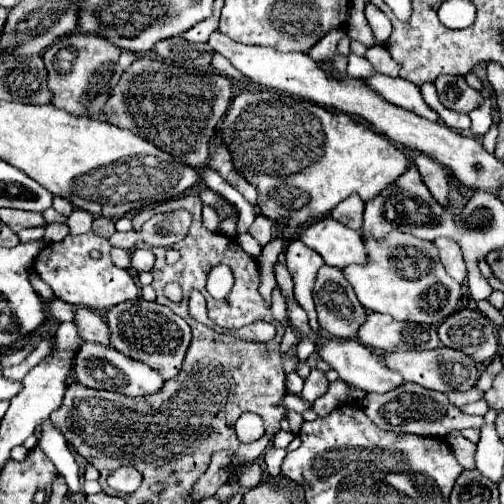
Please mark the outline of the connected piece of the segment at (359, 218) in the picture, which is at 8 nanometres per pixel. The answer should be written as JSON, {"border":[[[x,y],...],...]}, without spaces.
{"border":[[[351,194],[347,200],[343,200],[341,204],[337,204],[331,210],[331,216],[339,222],[347,222],[351,226],[355,226],[357,230],[361,230],[363,224],[363,210],[365,210],[365,202],[361,200],[359,194]]]}

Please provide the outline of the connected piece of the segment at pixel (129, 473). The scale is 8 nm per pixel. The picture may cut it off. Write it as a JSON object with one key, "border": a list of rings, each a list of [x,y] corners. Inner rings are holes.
{"border":[[[121,466],[109,474],[109,486],[121,494],[129,494],[139,488],[141,473],[133,466]]]}

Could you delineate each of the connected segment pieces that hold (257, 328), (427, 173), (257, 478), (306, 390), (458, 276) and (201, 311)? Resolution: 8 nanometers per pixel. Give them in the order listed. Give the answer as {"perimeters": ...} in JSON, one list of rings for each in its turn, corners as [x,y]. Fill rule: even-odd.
{"perimeters":[[[[255,322],[255,324],[243,326],[239,330],[231,330],[231,334],[239,336],[239,338],[249,338],[255,342],[269,342],[269,340],[273,340],[275,332],[277,332],[275,326],[269,322]]],[[[419,154],[415,158],[415,166],[417,166],[425,186],[429,188],[429,192],[435,196],[435,200],[441,206],[447,206],[447,200],[449,200],[449,176],[447,176],[445,168],[441,164],[437,164],[435,160],[427,158],[425,154]]],[[[257,464],[247,466],[239,476],[239,484],[245,488],[253,488],[261,482],[261,468]]],[[[313,368],[311,374],[309,374],[309,378],[305,380],[305,386],[303,386],[301,398],[307,400],[309,404],[313,404],[319,396],[323,396],[323,394],[327,392],[327,388],[329,388],[329,380],[327,380],[325,372],[319,370],[319,368]]],[[[445,237],[437,238],[434,244],[446,272],[459,284],[465,284],[467,269],[459,244]]],[[[191,292],[191,298],[189,298],[189,314],[191,314],[195,320],[207,324],[209,328],[221,330],[219,326],[215,326],[215,324],[209,320],[209,316],[207,316],[207,308],[205,308],[205,298],[203,298],[201,292]]]]}

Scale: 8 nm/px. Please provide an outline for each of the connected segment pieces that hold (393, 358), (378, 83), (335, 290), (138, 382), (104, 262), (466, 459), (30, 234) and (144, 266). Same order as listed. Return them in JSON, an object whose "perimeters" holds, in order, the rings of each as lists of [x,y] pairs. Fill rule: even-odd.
{"perimeters":[[[[437,348],[429,352],[391,352],[383,356],[383,362],[389,368],[399,370],[405,380],[443,394],[449,394],[453,390],[471,390],[479,378],[477,364],[467,354],[453,348]]],[[[375,74],[373,78],[365,80],[377,94],[381,94],[387,102],[403,106],[405,110],[411,110],[431,122],[437,122],[437,112],[431,112],[431,108],[421,98],[421,92],[415,84],[403,80],[403,78],[389,78],[383,74]]],[[[321,266],[319,268],[317,280],[315,280],[315,288],[313,288],[313,300],[315,300],[319,324],[329,336],[339,338],[339,340],[353,340],[353,338],[357,338],[357,330],[367,320],[367,312],[359,304],[351,284],[347,284],[347,280],[341,274],[341,270],[337,270],[333,266]]],[[[83,344],[83,348],[77,352],[75,378],[79,384],[83,384],[87,388],[111,390],[111,392],[119,392],[119,394],[125,394],[131,398],[157,394],[165,384],[165,380],[159,376],[159,372],[149,368],[147,364],[127,358],[125,354],[117,352],[115,348],[99,348],[97,344]]],[[[93,232],[67,236],[63,242],[45,246],[35,258],[35,264],[37,264],[37,274],[41,276],[43,282],[47,282],[53,288],[55,296],[71,304],[79,304],[91,310],[101,310],[101,308],[107,310],[125,300],[137,300],[139,296],[139,288],[135,286],[131,274],[123,268],[117,268],[111,262],[111,244]],[[91,250],[99,250],[103,256],[99,260],[93,260],[89,256]]],[[[451,432],[447,436],[447,444],[449,444],[449,448],[453,448],[453,454],[455,454],[457,462],[465,470],[475,468],[475,450],[477,450],[477,446],[473,442],[469,442],[467,438],[463,438],[461,432]]],[[[27,228],[27,230],[21,230],[17,236],[21,242],[31,242],[31,240],[41,240],[45,234],[45,228]]],[[[135,250],[133,252],[133,268],[137,272],[151,270],[153,268],[153,262],[155,262],[155,254],[151,250]]]]}

